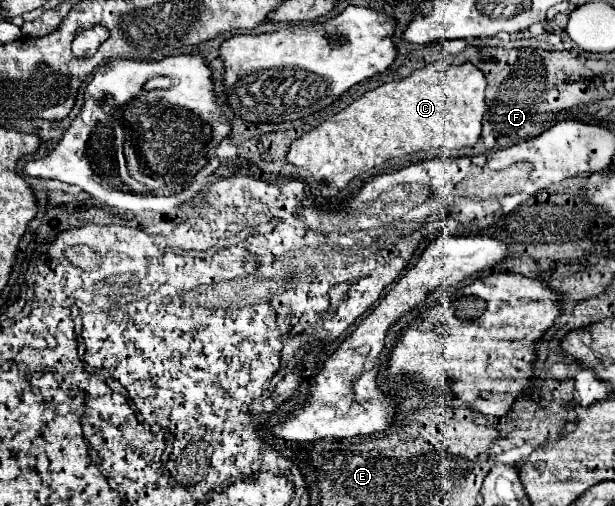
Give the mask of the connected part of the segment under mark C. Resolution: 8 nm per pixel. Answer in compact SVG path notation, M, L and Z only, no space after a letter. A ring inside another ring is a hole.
M470 62L460 66L444 64L444 68L428 64L400 82L388 82L366 92L346 110L296 138L288 150L288 162L308 170L318 182L322 196L336 196L354 176L390 158L428 148L474 146L486 112L484 90L484 74Z

